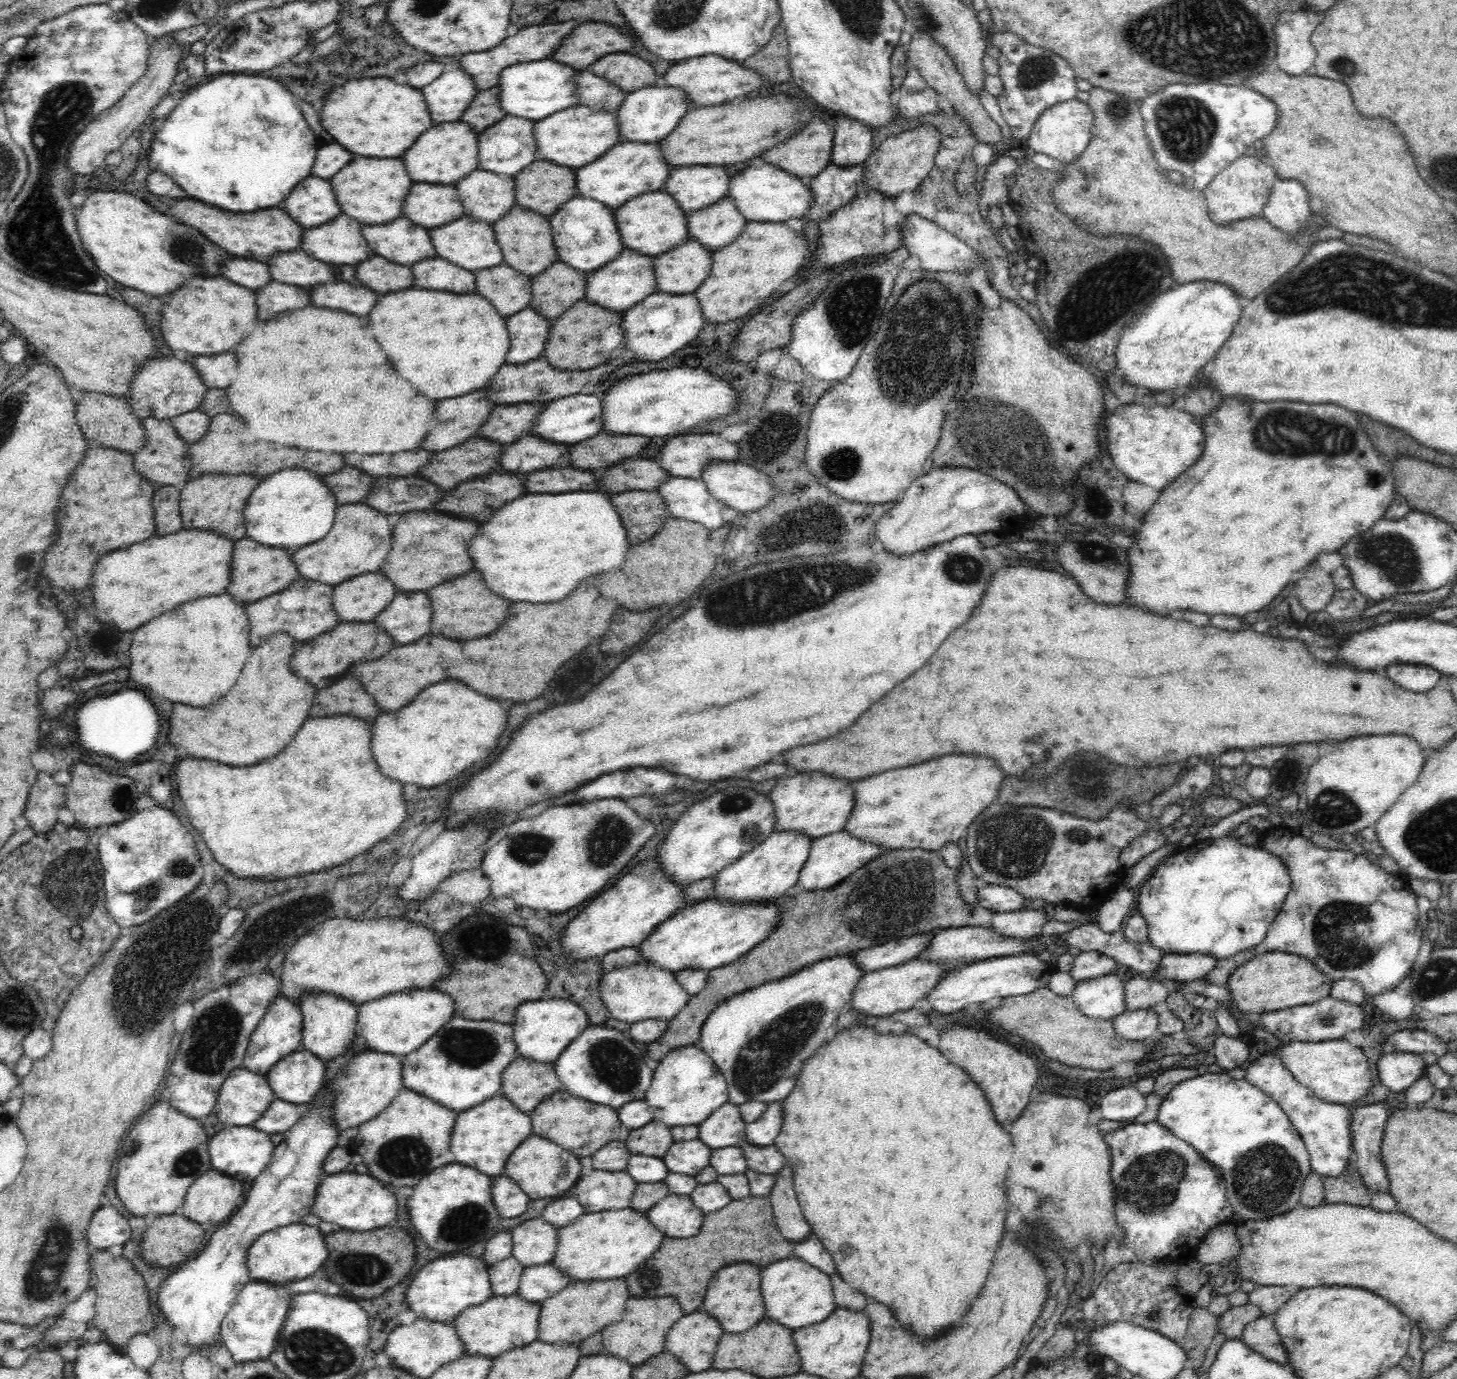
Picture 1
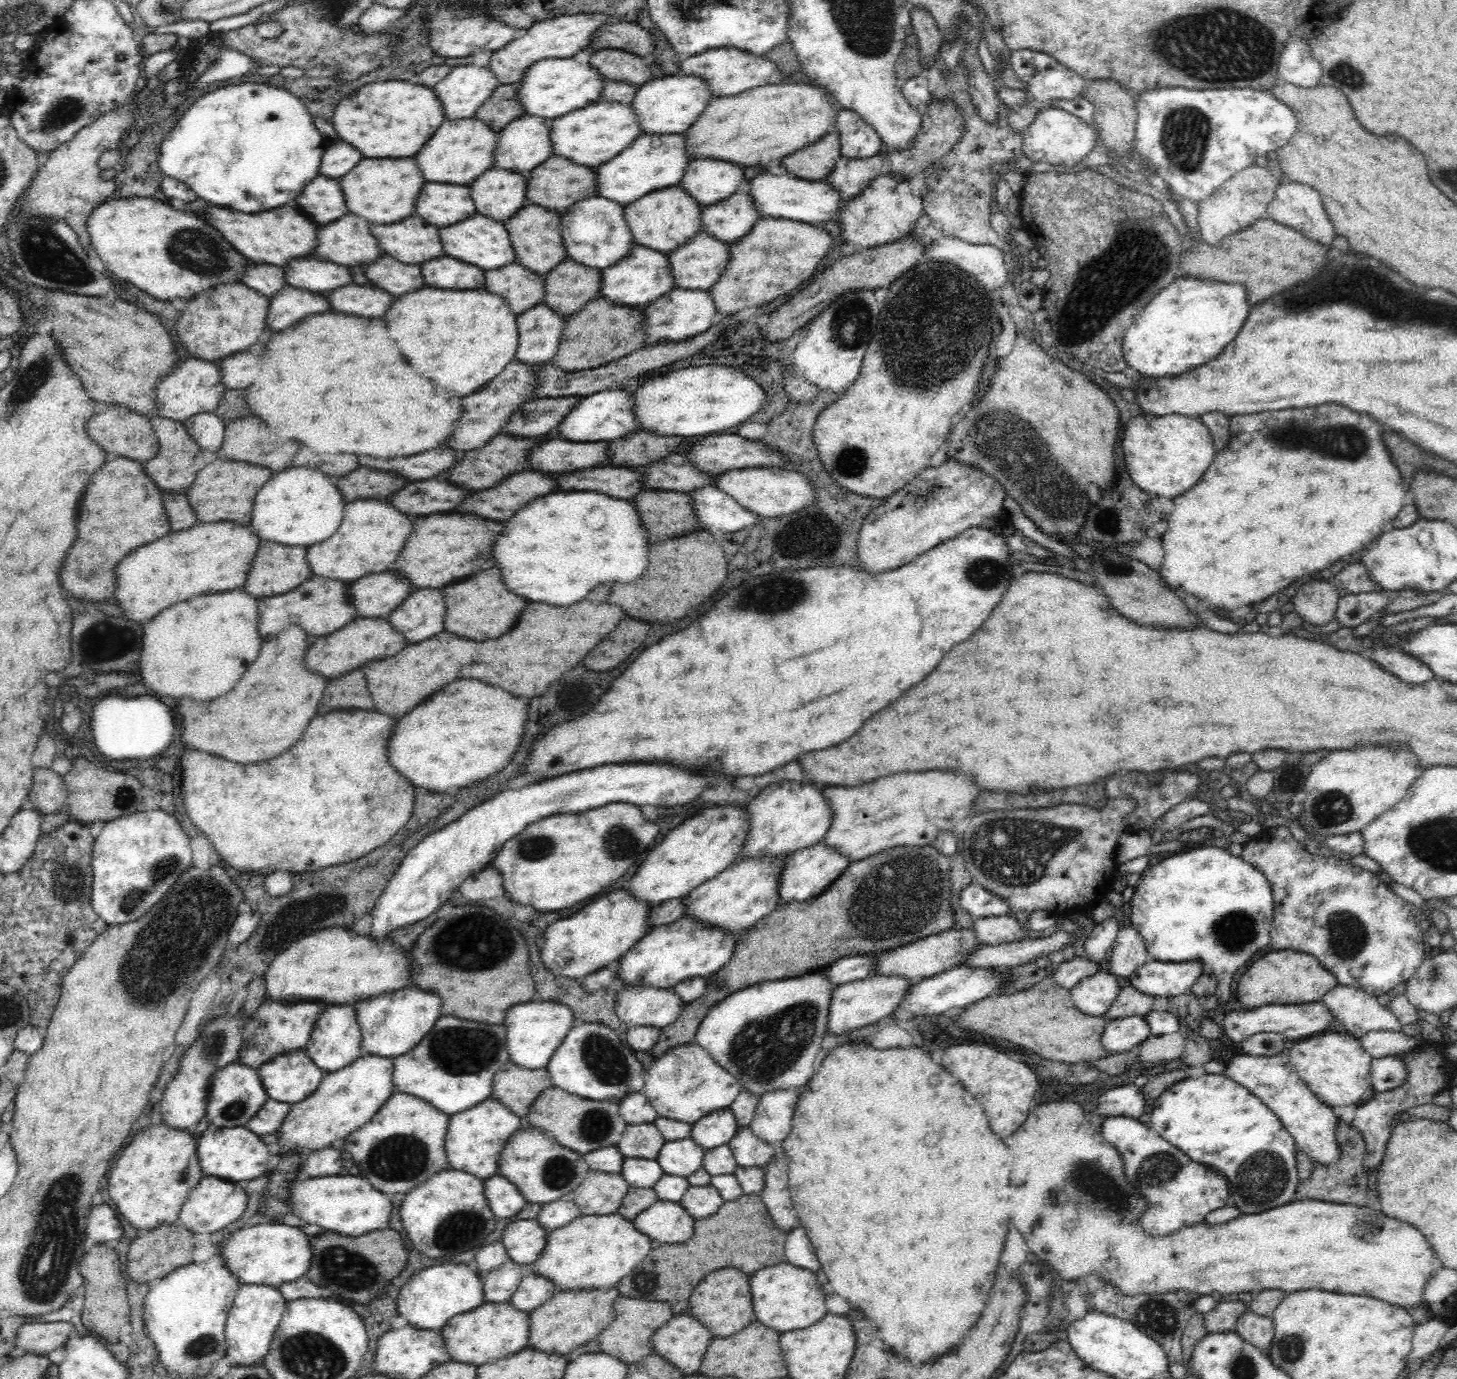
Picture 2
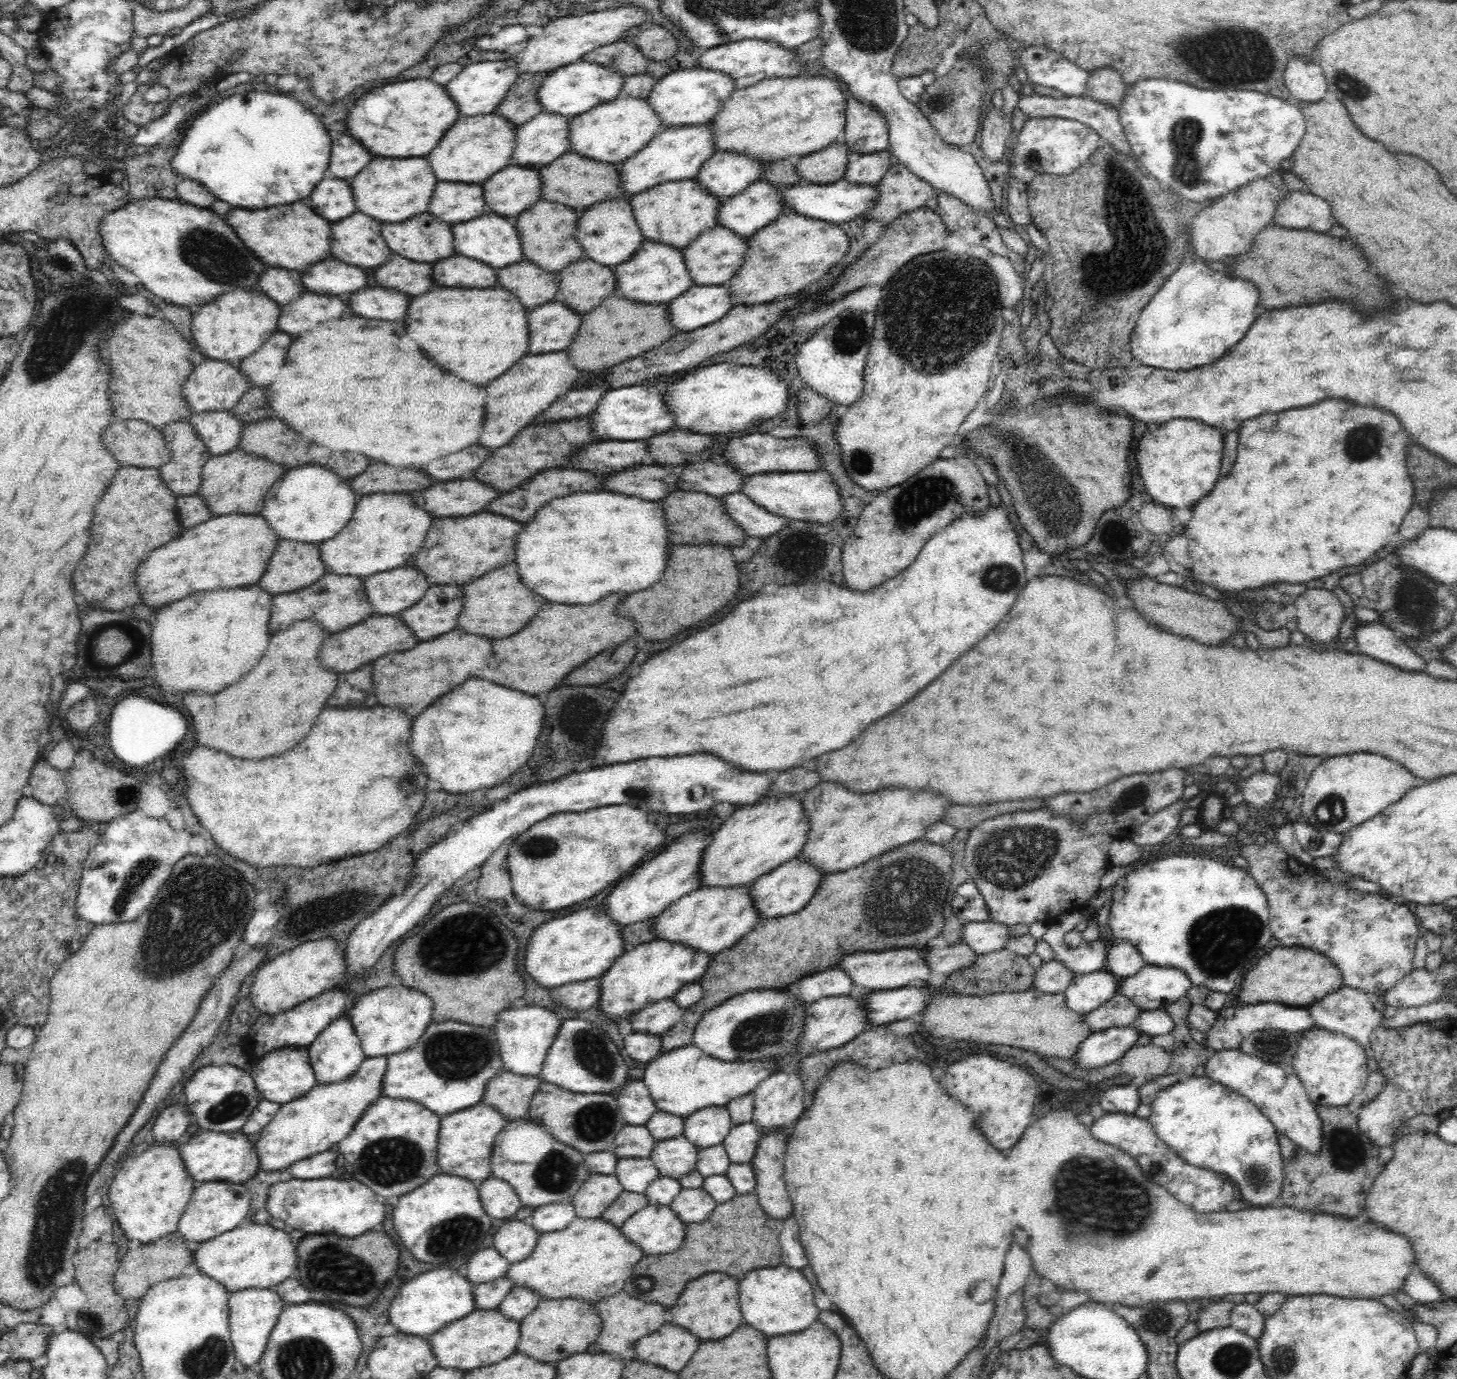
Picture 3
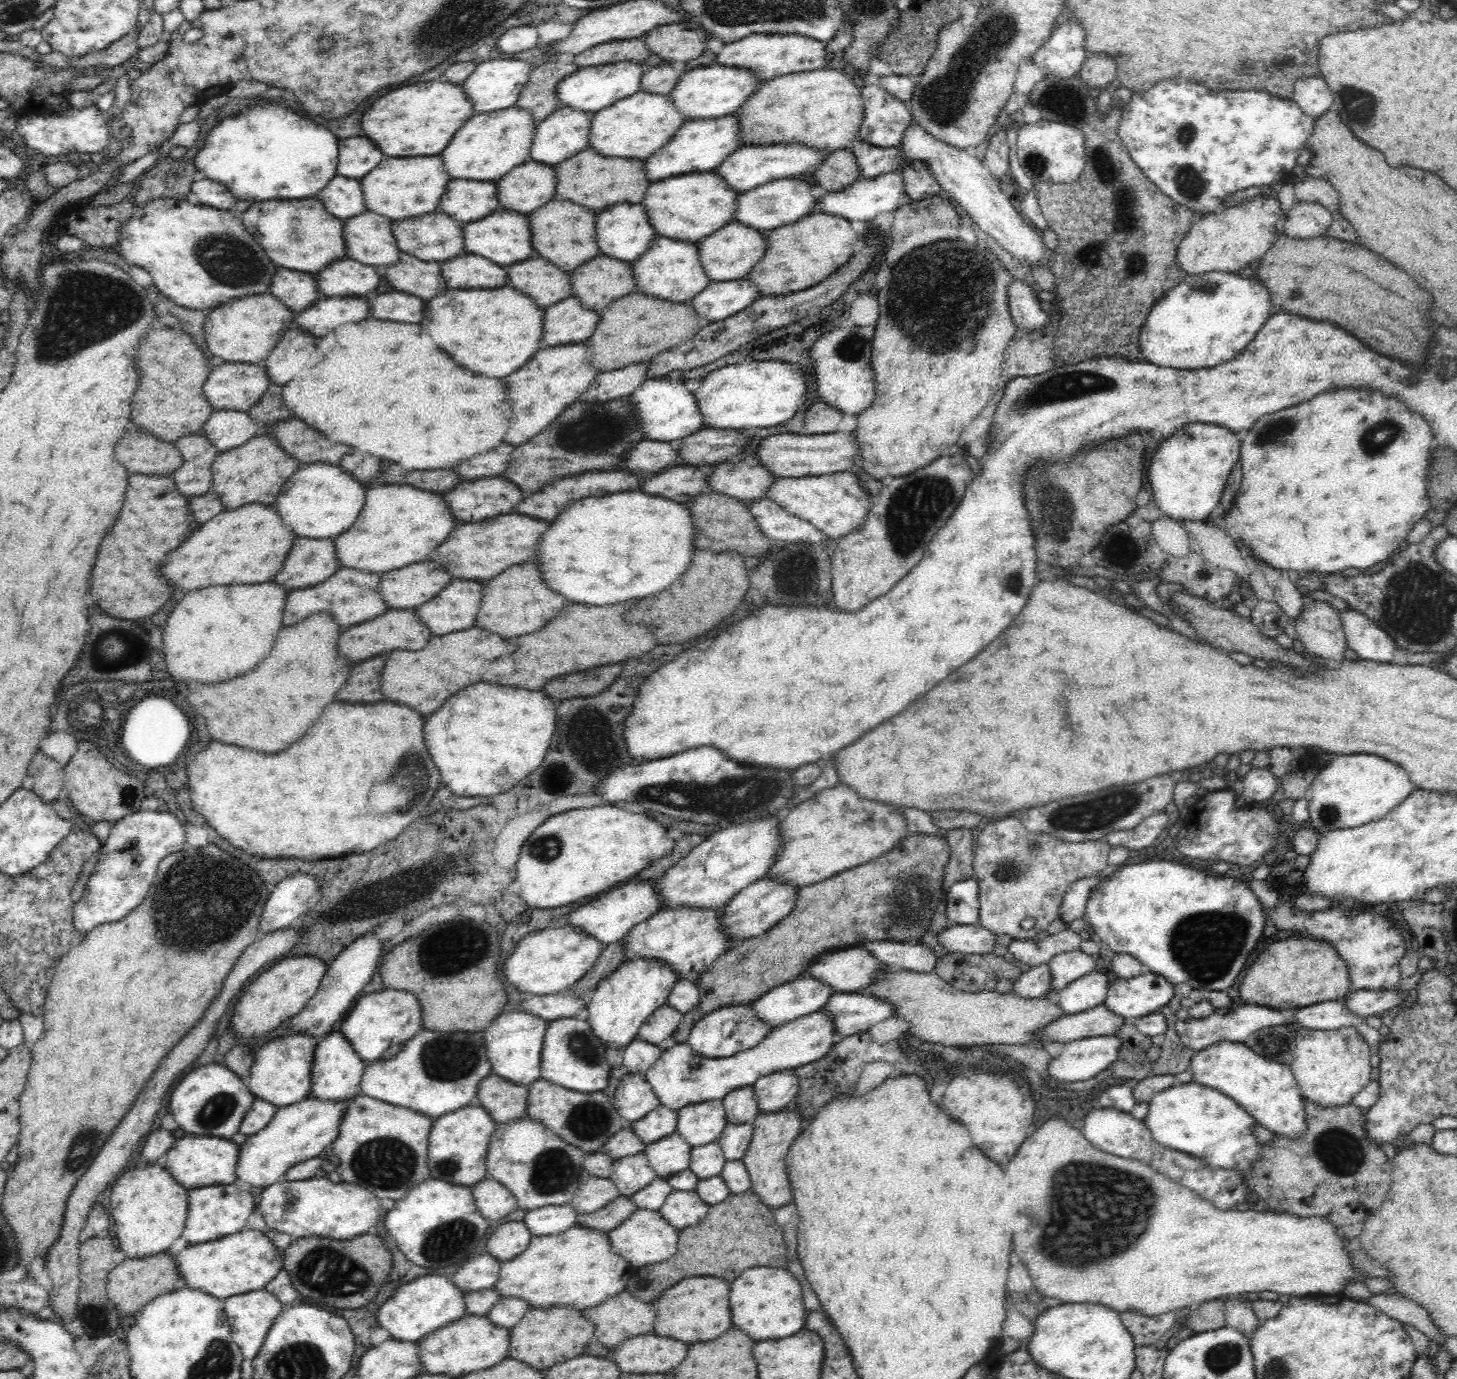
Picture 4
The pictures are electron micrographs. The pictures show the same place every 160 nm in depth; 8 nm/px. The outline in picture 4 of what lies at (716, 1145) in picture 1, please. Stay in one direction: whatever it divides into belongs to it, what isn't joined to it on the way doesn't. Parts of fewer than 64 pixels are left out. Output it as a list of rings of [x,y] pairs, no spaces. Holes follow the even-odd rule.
[[[720,1100],[688,1104],[676,1110],[678,1133],[691,1147],[716,1142],[727,1126],[727,1118]]]

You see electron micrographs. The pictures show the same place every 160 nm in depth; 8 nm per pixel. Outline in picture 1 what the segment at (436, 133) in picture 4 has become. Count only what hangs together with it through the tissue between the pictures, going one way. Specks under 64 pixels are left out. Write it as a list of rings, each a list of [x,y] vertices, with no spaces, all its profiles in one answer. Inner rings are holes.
[[[390,78],[350,80],[334,88],[322,108],[322,126],[330,136],[352,154],[370,158],[398,158],[402,156],[422,132],[434,125],[421,89],[396,84]]]

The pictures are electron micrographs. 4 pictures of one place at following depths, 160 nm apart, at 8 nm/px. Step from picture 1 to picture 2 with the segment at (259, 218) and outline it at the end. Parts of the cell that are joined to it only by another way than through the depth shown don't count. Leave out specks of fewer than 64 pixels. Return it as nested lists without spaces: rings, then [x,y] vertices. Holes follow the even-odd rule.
[[[210,206],[208,210],[196,212],[210,226],[214,226],[242,256],[254,260],[258,264],[274,264],[284,266],[302,254],[312,254],[316,250],[316,234],[318,226],[302,216],[296,206],[280,206],[276,210],[268,210],[260,214],[240,214],[236,210],[224,210],[218,206]],[[278,240],[278,242],[276,242]],[[298,254],[298,256],[296,256]]]

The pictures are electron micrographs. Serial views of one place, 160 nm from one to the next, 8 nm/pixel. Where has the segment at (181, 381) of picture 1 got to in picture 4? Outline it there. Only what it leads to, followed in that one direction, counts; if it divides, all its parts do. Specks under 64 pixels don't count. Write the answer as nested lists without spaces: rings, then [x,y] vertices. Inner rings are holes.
[[[223,361],[213,363],[211,373],[203,386],[204,396],[214,407],[214,410],[235,410],[247,413],[256,406],[269,387],[271,379],[263,364],[226,363]]]

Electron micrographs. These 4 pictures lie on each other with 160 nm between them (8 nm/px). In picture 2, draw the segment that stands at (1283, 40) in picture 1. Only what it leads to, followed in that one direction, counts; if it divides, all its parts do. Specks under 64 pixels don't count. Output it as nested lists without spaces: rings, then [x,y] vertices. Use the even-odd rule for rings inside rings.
[[[1297,35],[1288,38],[1288,44],[1284,46],[1278,66],[1280,81],[1302,87],[1305,90],[1314,90],[1316,85],[1320,85],[1322,73],[1322,66],[1311,56],[1309,44],[1303,42]]]

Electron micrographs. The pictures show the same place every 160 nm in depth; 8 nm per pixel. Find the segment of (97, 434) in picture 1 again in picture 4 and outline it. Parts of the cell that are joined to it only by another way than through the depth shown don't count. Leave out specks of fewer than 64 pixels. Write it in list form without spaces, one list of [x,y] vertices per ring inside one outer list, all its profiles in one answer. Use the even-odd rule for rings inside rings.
[[[130,428],[117,442],[116,460],[132,474],[172,475],[183,465],[184,459],[175,443],[161,441],[153,434]]]

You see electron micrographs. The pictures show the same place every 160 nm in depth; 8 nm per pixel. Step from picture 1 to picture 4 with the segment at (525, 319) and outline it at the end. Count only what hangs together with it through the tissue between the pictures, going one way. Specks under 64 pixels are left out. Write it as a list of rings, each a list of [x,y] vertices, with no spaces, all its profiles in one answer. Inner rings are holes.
[[[573,294],[544,312],[542,344],[562,346],[584,343],[595,333],[600,319]]]

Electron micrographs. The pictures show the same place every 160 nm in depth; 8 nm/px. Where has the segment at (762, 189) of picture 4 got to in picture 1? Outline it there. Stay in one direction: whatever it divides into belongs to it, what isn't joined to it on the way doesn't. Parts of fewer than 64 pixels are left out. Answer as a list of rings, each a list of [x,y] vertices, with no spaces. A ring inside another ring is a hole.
[[[731,196],[687,215],[689,238],[715,252],[743,233],[746,220]]]

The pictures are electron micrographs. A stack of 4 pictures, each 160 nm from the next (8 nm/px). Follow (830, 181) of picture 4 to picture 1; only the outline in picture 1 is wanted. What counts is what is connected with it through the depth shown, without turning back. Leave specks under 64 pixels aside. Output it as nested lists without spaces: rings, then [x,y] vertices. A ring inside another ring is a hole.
[[[814,118],[790,140],[761,158],[792,176],[808,180],[831,164],[834,135],[834,128]]]

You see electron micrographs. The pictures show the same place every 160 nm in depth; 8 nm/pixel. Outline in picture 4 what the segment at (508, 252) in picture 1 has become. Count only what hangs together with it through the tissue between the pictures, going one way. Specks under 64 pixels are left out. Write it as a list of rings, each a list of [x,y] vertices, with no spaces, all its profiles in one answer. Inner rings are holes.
[[[554,200],[529,214],[534,250],[554,266],[573,272],[601,254],[596,242],[596,216],[588,208],[568,200]]]

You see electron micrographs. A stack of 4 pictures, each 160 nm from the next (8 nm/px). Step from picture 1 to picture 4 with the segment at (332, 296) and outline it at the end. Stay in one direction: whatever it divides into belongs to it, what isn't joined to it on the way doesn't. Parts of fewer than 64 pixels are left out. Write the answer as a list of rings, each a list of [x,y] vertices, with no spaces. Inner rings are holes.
[[[390,292],[390,294],[378,296],[370,304],[372,304],[372,316],[378,320],[418,324],[424,318],[424,300],[412,294]]]

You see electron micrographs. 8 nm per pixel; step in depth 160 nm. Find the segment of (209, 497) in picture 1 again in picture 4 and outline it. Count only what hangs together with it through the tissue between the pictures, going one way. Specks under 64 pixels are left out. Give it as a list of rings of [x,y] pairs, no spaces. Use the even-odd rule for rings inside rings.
[[[269,426],[265,433],[254,435],[242,446],[219,453],[211,468],[212,488],[218,493],[225,510],[236,509],[252,502],[272,504],[277,501],[286,480],[298,468],[298,460],[282,450]]]

